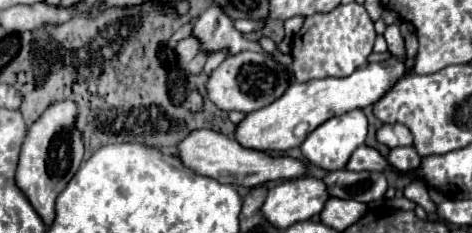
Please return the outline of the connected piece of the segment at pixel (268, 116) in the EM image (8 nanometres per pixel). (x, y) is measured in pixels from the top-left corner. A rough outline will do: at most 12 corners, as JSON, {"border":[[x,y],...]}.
{"border":[[403,61],[345,79],[293,83],[249,113],[233,139],[287,151],[333,115],[379,101]]}

